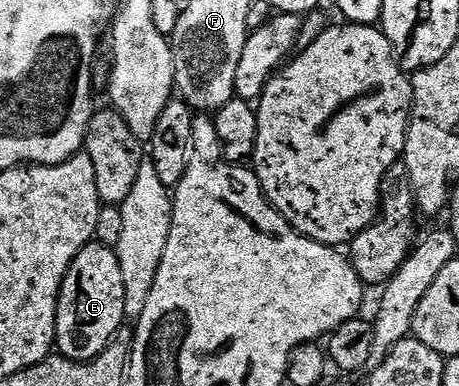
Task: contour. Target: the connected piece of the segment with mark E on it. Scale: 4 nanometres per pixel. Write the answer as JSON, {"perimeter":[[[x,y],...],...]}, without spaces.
{"perimeter":[[[98,243],[87,245],[73,259],[69,271],[63,280],[59,292],[59,306],[57,307],[57,323],[55,324],[55,343],[58,352],[71,361],[93,361],[105,347],[115,340],[115,332],[124,328],[125,318],[125,282],[121,280],[121,263],[114,249]]]}

